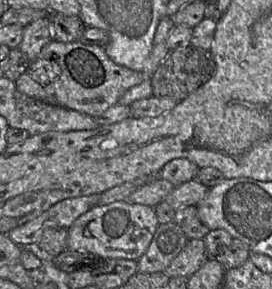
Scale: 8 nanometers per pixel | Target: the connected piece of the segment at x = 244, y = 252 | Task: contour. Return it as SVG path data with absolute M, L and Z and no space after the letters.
M224 229L210 230L210 232L203 238L205 243L206 253L208 259L216 259L227 270L236 268L246 262L250 257L250 250L247 244L235 239Z

